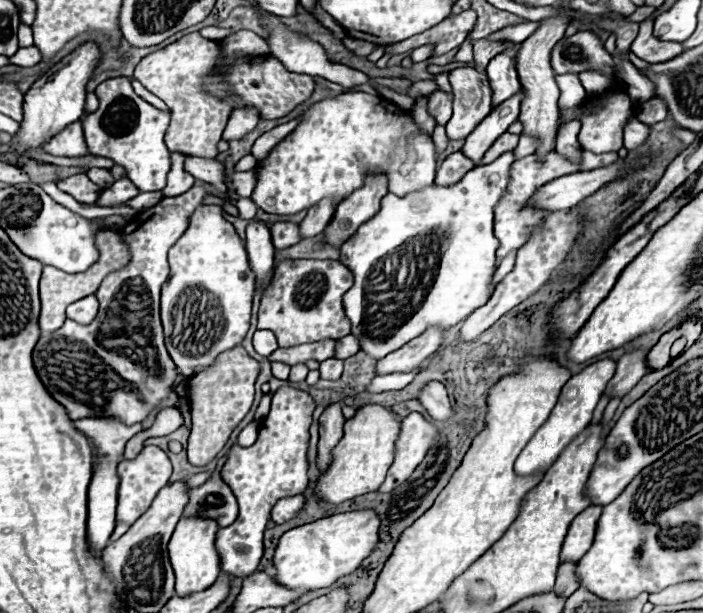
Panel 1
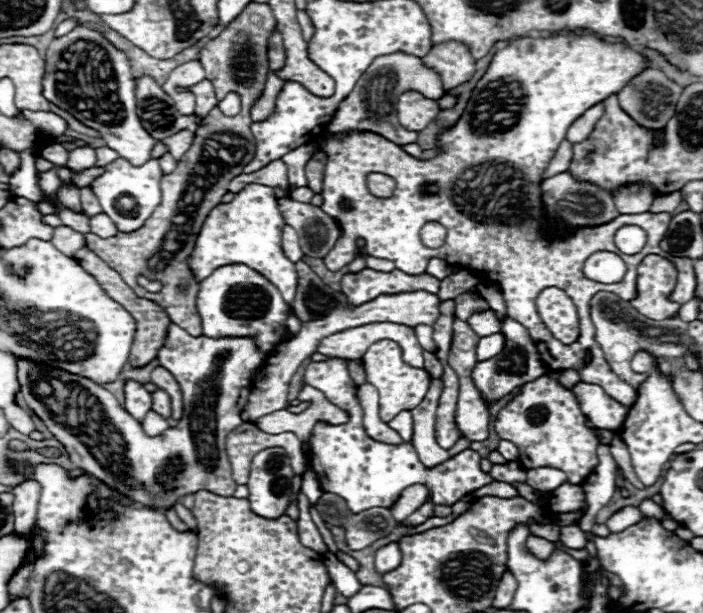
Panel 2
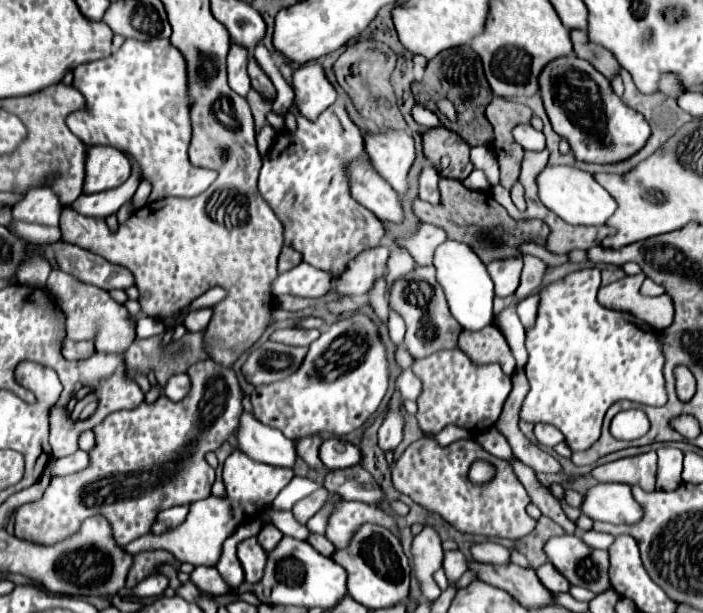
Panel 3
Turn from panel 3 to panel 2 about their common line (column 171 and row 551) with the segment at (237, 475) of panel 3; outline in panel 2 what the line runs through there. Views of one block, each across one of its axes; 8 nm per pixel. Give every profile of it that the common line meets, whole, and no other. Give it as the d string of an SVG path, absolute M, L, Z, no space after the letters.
M528 536L528 540L526 540L526 548L528 548L534 556L538 556L540 560L544 560L544 558L548 558L548 556L556 550L556 544L552 544L552 542L544 540L544 538Z

